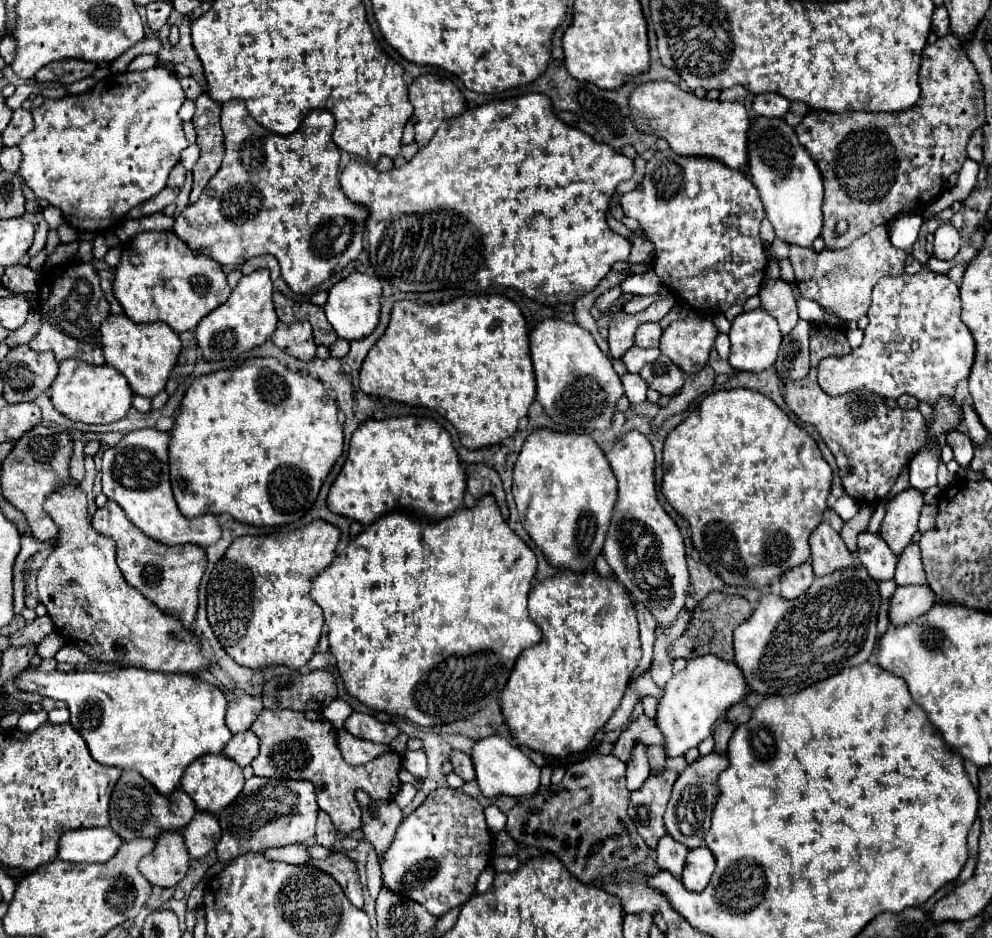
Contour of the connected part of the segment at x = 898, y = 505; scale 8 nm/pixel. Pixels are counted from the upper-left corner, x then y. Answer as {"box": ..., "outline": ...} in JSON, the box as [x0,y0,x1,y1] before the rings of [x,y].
{"box":[879,488,923,556],"outline":[[[915,488],[899,492],[887,504],[879,536],[889,544],[895,556],[901,556],[901,552],[911,544],[911,538],[919,524],[921,508],[923,508],[923,494]]]}

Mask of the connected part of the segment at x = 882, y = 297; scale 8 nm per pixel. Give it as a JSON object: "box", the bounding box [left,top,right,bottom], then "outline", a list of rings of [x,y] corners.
{"box":[819,268,975,406],"outline":[[[921,268],[917,274],[885,276],[873,288],[871,308],[867,312],[869,326],[859,348],[853,348],[845,356],[827,356],[819,362],[819,386],[831,394],[841,396],[855,390],[871,390],[883,398],[899,398],[901,394],[913,394],[917,400],[925,400],[931,406],[939,396],[955,396],[959,380],[969,376],[973,366],[975,346],[969,328],[961,322],[961,298],[959,286],[947,276]]]}

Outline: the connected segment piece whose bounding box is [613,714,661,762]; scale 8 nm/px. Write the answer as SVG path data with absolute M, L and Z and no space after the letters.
M645 714L639 716L637 720L633 720L627 730L623 730L623 734L619 736L619 740L617 740L615 748L613 748L613 754L619 760L629 762L631 760L631 750L637 744L661 744L661 732L659 732L659 728Z

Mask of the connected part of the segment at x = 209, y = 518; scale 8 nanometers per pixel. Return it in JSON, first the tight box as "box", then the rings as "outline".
{"box":[103,428,221,548],"outline":[[[157,428],[135,430],[125,434],[119,444],[111,446],[103,454],[103,494],[117,502],[131,522],[141,528],[149,538],[173,546],[173,544],[197,544],[207,548],[221,538],[217,516],[203,514],[187,520],[173,498],[169,480],[169,432]]]}

